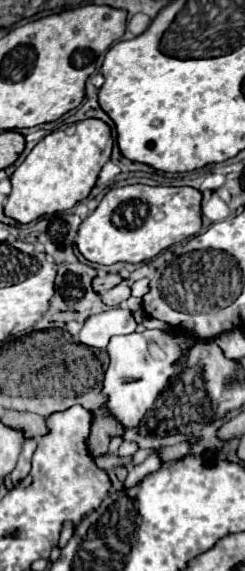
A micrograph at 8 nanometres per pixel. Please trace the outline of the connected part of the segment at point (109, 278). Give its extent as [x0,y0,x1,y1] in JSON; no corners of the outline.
[92,274,123,294]

